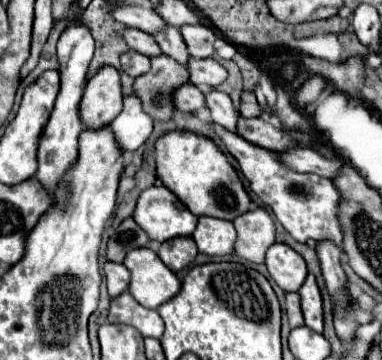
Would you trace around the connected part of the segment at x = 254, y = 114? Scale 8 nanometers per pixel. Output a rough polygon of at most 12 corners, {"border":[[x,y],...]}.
{"border":[[254,92],[242,94],[242,118],[262,116]]}

